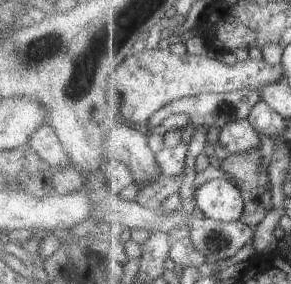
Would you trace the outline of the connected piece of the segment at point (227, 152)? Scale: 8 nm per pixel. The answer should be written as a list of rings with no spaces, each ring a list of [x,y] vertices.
[[[248,119],[227,123],[219,132],[219,142],[215,146],[214,166],[212,169],[220,170],[221,164],[228,160],[231,154],[248,153],[261,148],[259,131],[256,131]]]

